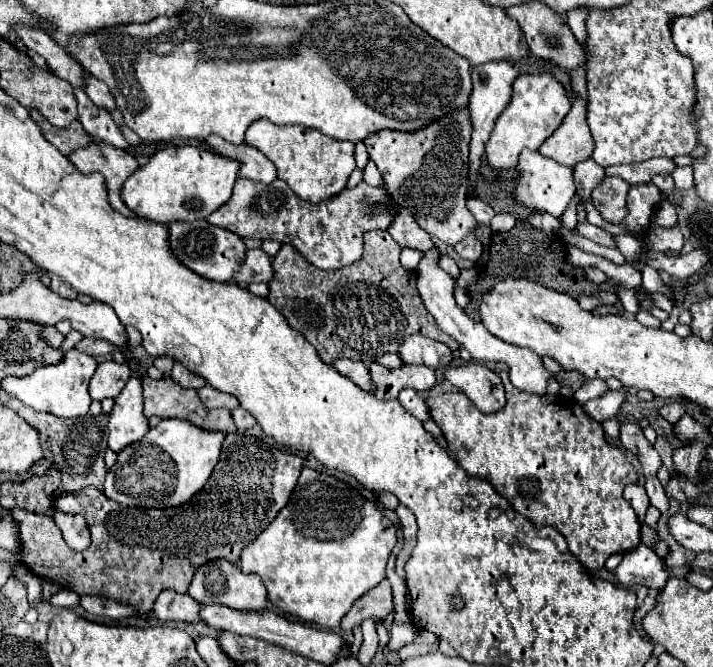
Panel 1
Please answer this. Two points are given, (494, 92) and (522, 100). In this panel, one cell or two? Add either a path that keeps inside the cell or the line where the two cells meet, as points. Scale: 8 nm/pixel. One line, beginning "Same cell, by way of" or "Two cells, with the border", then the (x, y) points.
Two cells, with the border (484, 157), (485, 144), (489, 141), (497, 118), (509, 105), (512, 98), (513, 84), (521, 75)

